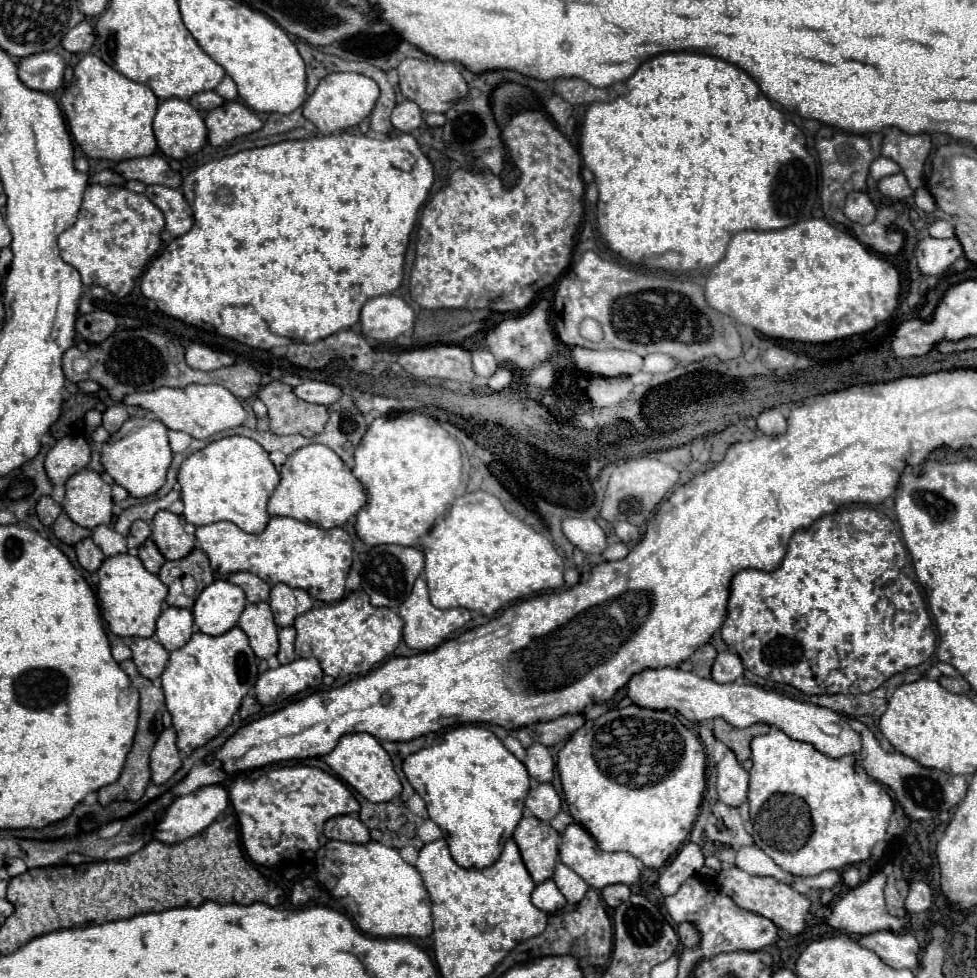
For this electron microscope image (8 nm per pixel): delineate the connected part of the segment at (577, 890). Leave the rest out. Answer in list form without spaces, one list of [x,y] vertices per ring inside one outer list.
[[[561,862],[555,866],[553,882],[557,884],[557,888],[559,888],[561,894],[567,898],[569,904],[581,902],[581,898],[585,896],[587,888],[589,888],[589,886],[571,870],[571,868],[567,868],[567,866],[561,864]]]

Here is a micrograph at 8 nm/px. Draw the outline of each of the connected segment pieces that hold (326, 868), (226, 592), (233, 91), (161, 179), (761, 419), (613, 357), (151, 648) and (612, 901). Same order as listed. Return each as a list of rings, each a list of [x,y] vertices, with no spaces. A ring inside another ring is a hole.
[[[329,840],[323,848],[315,854],[317,862],[317,880],[341,902],[341,906],[349,912],[349,916],[357,922],[357,926],[371,934],[371,936],[405,936],[405,938],[425,938],[433,932],[431,920],[431,900],[423,886],[423,880],[415,866],[407,864],[395,848],[389,848],[381,842],[367,842],[367,844],[351,844]]]
[[[215,580],[197,596],[193,620],[203,634],[221,636],[237,624],[245,604],[245,592],[239,586]]]
[[[225,76],[225,78],[219,82],[219,86],[215,88],[215,92],[217,92],[221,98],[225,98],[225,100],[235,100],[235,98],[237,98],[237,86],[235,86],[235,82],[233,82],[229,76]]]
[[[161,154],[147,158],[131,158],[115,164],[113,172],[121,174],[125,180],[139,180],[143,184],[161,184],[169,188],[179,188],[179,174],[169,168]]]
[[[771,408],[771,410],[765,410],[757,416],[757,428],[759,432],[767,434],[767,436],[777,436],[777,434],[783,434],[785,432],[785,416],[777,410],[777,408]]]
[[[573,348],[575,368],[583,374],[595,376],[629,376],[639,372],[641,358],[623,350],[589,350]]]
[[[131,638],[129,640],[129,648],[133,652],[133,662],[137,666],[137,670],[153,680],[157,676],[161,676],[161,672],[165,670],[165,664],[169,660],[169,652],[153,638]]]
[[[611,884],[611,886],[605,886],[601,890],[601,896],[603,900],[607,902],[607,906],[619,906],[623,900],[627,900],[631,896],[631,888],[627,884]]]

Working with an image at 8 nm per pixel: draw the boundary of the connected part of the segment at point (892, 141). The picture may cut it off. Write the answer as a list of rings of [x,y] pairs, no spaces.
[[[891,128],[885,134],[881,156],[891,158],[899,164],[901,172],[907,178],[909,186],[914,191],[925,184],[925,160],[931,152],[929,134],[905,134],[899,128]]]

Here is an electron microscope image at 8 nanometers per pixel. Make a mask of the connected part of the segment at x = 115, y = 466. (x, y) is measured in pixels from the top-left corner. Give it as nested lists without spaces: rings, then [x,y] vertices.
[[[129,418],[101,448],[101,464],[105,472],[115,480],[115,484],[123,486],[135,498],[147,498],[165,484],[165,474],[171,460],[173,454],[167,442],[167,428],[159,420]]]

